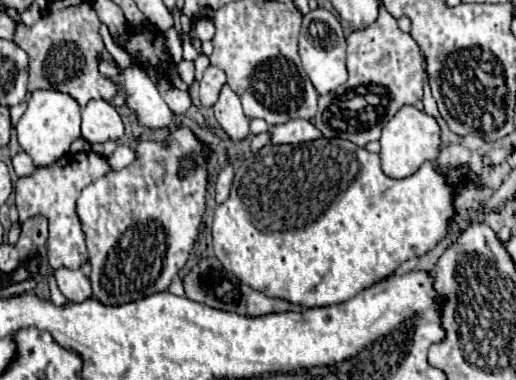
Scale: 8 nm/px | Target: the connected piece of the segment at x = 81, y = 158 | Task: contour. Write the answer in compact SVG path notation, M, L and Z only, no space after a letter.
M78 152L78 154L66 154L52 166L36 168L32 176L16 180L16 206L20 212L20 222L24 222L30 216L48 218L48 224L50 224L48 262L52 270L58 270L62 266L76 270L88 260L86 242L82 238L82 228L76 216L76 200L84 186L88 186L90 182L96 182L102 174L108 174L108 172L110 172L110 166L106 158L94 152Z

